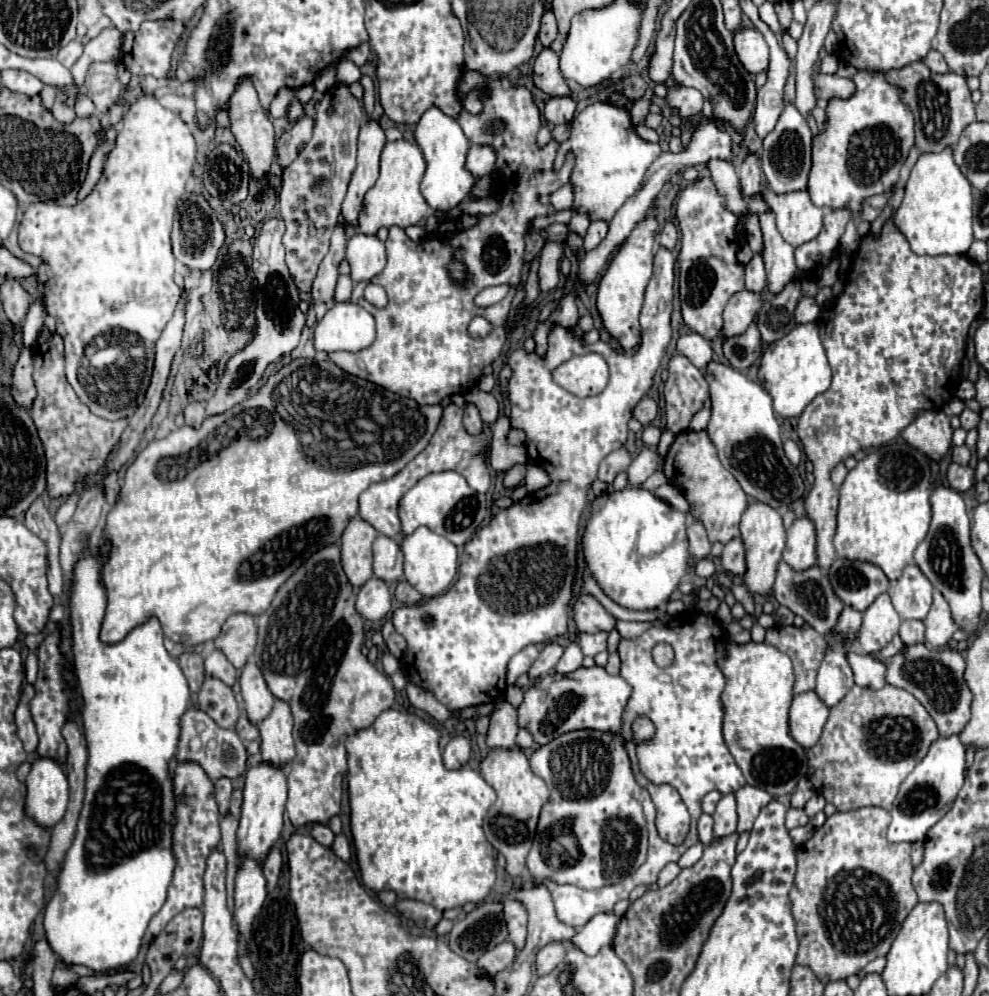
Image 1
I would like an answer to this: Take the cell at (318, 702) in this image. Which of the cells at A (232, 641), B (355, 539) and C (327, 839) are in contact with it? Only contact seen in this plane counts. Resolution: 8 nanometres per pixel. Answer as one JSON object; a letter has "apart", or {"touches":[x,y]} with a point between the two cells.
{"A":{"touches":[257,636]},"B":{"touches":[344,570]},"C":{"touches":[315,822]}}

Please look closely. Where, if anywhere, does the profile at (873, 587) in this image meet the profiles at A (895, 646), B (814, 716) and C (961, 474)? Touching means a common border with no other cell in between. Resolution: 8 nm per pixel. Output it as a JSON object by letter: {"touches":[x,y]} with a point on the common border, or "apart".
{"A":"apart","B":"apart","C":"apart"}

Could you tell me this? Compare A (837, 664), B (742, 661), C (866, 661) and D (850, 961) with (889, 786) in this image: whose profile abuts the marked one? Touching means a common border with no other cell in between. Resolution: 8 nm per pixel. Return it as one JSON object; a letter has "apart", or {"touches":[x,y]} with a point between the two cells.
{"A":{"touches":[843,697]},"B":{"touches":[808,761]},"C":{"touches":[870,687]},"D":{"touches":[863,807]}}

